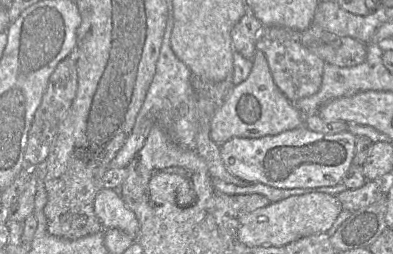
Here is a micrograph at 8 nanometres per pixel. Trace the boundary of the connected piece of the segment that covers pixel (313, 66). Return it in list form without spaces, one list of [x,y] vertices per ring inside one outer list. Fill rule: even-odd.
[[[264,26],[258,35],[256,49],[264,53],[275,84],[292,103],[312,96],[320,89],[325,62],[302,44],[300,31]]]

